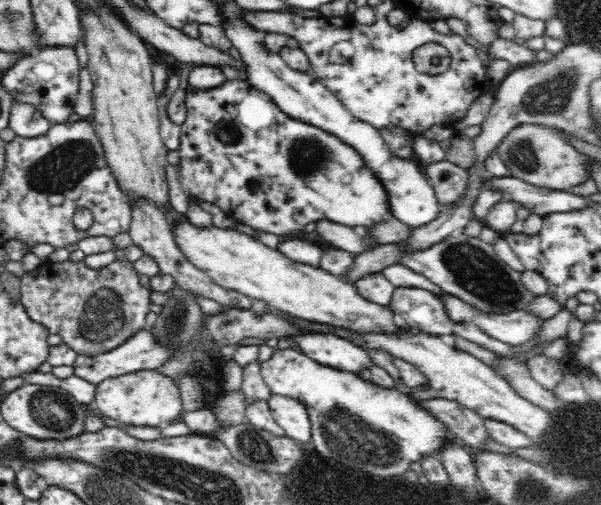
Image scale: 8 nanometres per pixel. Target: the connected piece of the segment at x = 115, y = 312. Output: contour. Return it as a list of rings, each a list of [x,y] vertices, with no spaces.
[[[68,258],[65,261],[43,260],[32,271],[27,271],[18,281],[21,301],[27,308],[30,317],[36,322],[46,325],[51,334],[60,334],[62,340],[74,351],[83,355],[104,353],[120,342],[123,342],[130,334],[146,325],[146,316],[150,313],[152,303],[152,287],[146,287],[140,283],[138,271],[134,264],[123,259],[115,259],[112,263],[101,268],[92,268],[84,260],[74,261]]]

